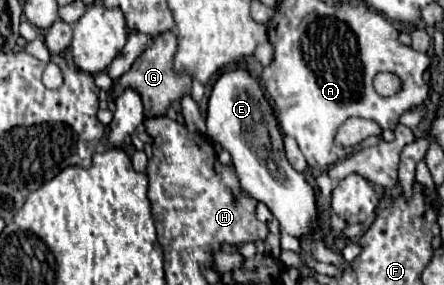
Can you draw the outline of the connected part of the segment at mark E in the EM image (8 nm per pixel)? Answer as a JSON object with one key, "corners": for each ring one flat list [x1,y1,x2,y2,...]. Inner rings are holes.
{"corners":[[243,67,223,71,213,83,207,101,207,135,231,153,241,187,257,201,265,203,281,229,295,239,311,237,313,223,319,217,317,197,305,175,295,171,283,151,283,135,279,131,273,109,259,85,259,79]]}

